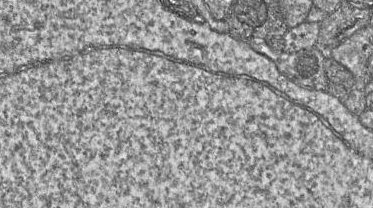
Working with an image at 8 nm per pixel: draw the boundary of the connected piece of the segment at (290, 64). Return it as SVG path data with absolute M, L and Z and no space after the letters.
M243 40L258 53L273 61L278 70L295 83L319 91L326 91L329 80L324 69L328 52L320 47L294 53L273 50L266 41Z

